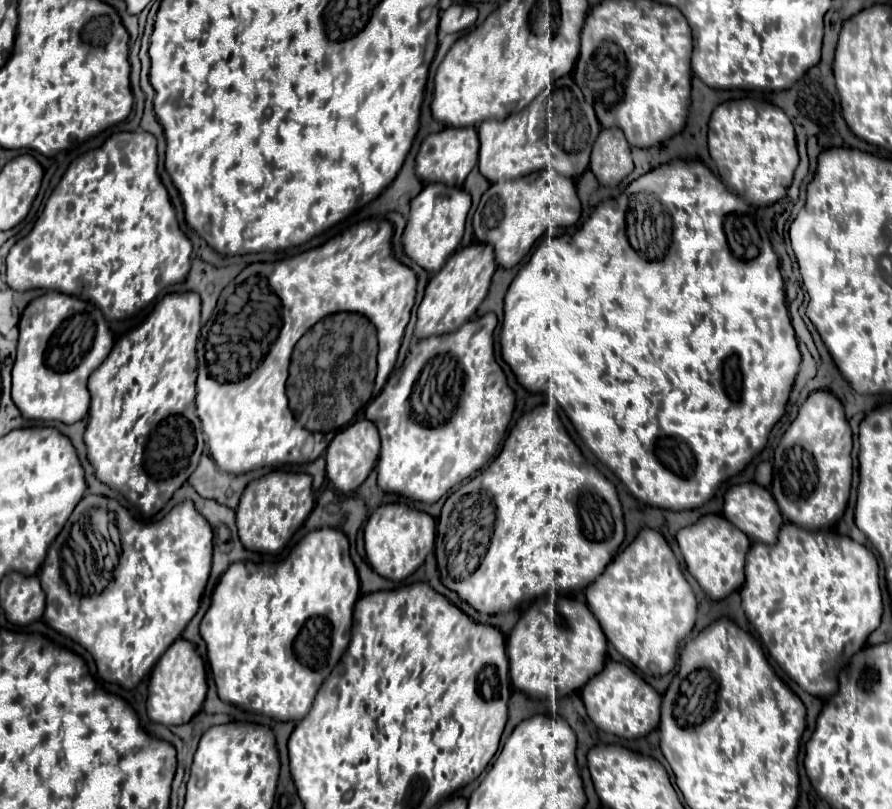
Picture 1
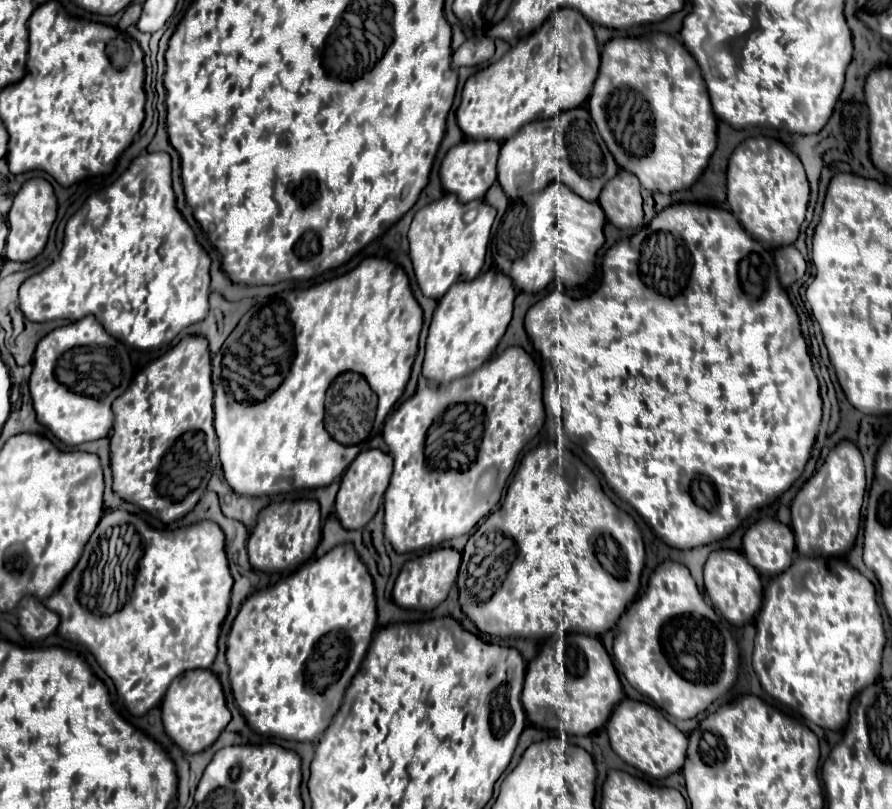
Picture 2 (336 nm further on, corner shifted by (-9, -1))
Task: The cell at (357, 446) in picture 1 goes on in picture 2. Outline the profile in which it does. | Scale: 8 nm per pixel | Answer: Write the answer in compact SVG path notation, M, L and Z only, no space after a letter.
M366 449L356 455L356 459L344 471L336 495L336 517L346 529L360 529L376 515L382 503L382 495L388 487L390 475L392 475L392 457L388 453L380 449Z

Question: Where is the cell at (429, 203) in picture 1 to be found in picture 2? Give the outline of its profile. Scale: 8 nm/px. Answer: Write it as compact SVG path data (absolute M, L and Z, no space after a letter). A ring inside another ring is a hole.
M446 193L444 197L416 211L408 231L408 243L410 243L410 259L414 265L416 281L426 297L440 299L452 283L474 279L480 273L494 217L496 209L490 207L488 203L484 201L460 203L452 193ZM470 209L476 209L478 215L472 223L466 223L464 213Z

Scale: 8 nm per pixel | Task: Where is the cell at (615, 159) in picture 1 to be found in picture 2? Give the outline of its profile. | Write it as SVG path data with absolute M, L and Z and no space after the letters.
M620 169L602 189L598 203L608 221L620 229L634 229L642 225L642 195L636 175Z

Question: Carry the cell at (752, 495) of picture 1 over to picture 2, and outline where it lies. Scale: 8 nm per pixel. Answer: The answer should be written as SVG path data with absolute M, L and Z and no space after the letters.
M762 517L750 525L742 537L742 547L748 563L762 577L778 575L796 555L792 529L774 517Z

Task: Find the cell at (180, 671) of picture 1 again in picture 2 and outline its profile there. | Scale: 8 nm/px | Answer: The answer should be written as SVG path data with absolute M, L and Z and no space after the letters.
M190 669L178 675L162 701L162 723L166 735L184 751L184 753L198 753L210 747L220 731L228 725L230 711L224 701L224 693L220 681L210 669Z

